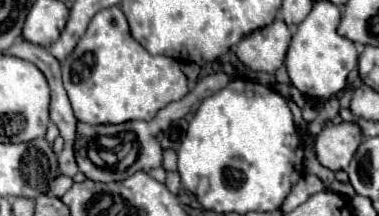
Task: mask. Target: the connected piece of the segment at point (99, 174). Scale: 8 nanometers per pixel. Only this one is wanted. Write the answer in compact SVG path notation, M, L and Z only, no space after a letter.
M214 73L214 75L204 77L202 81L196 83L194 89L190 89L190 93L184 99L170 103L150 121L126 121L120 125L88 125L88 123L78 121L76 131L80 131L80 141L78 139L74 141L74 147L76 147L74 157L76 157L80 171L92 181L110 183L110 181L122 181L136 171L150 171L154 167L160 167L162 165L160 133L166 127L170 127L172 121L196 111L198 105L206 97L210 97L210 93L216 93L218 89L226 87L228 81L230 77L226 73Z

